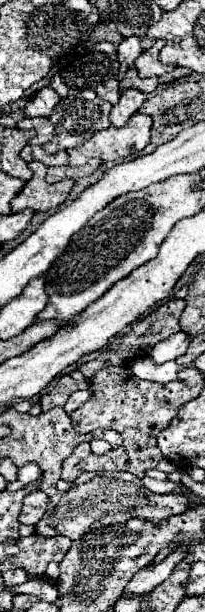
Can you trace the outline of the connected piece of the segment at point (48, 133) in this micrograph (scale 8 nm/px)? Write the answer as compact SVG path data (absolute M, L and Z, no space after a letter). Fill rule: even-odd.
M24 117L18 125L18 129L36 129L36 137L30 139L30 145L44 145L54 137L54 125L50 123L48 117L36 117L36 119L28 119Z

